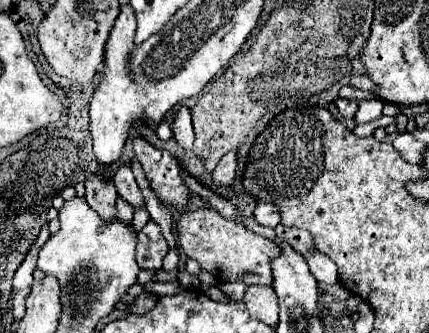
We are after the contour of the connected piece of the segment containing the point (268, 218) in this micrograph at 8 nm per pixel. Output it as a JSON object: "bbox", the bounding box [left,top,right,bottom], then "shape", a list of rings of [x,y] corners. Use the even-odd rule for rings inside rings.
{"bbox":[254,202,280,228],"shape":[[[258,202],[256,210],[254,210],[254,220],[260,226],[268,226],[268,228],[276,228],[280,224],[280,210],[274,204],[264,204]]]}

